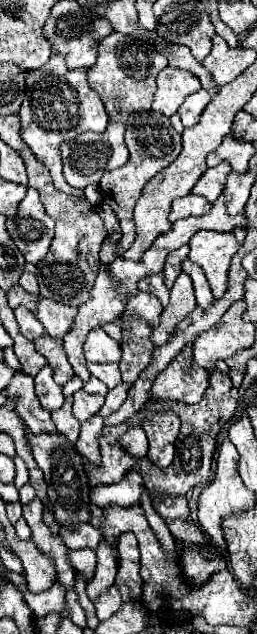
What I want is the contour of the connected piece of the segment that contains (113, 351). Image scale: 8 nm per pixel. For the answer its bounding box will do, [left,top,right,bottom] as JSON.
[84,327,122,363]

